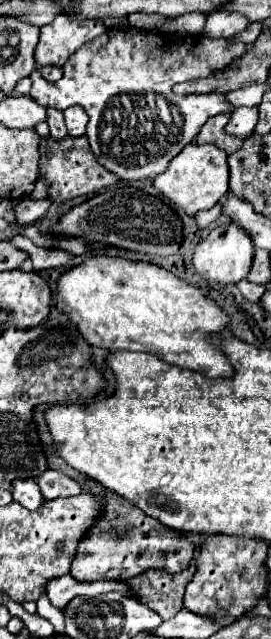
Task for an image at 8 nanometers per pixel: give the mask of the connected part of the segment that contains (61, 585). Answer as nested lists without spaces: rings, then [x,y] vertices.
[[[64,575],[60,579],[54,579],[52,583],[48,583],[48,599],[56,609],[64,609],[66,603],[76,597],[76,595],[86,595],[86,597],[96,597],[108,591],[118,591],[118,593],[126,593],[130,597],[136,597],[134,589],[126,583],[112,583],[112,581],[96,581],[96,583],[76,583],[70,575]]]

